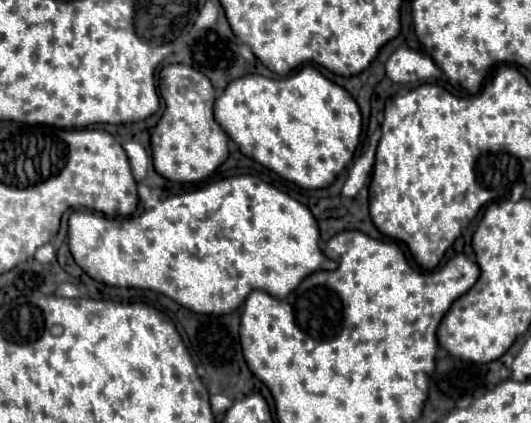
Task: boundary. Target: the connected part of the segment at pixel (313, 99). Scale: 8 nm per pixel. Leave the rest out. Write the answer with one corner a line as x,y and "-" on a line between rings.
304,66
284,78
266,78
250,74
230,82
224,94
214,104
214,118
224,132
240,146
240,152
276,172
300,188
328,188
338,172
352,160
362,132
362,116
354,98
334,82
330,82
318,68

